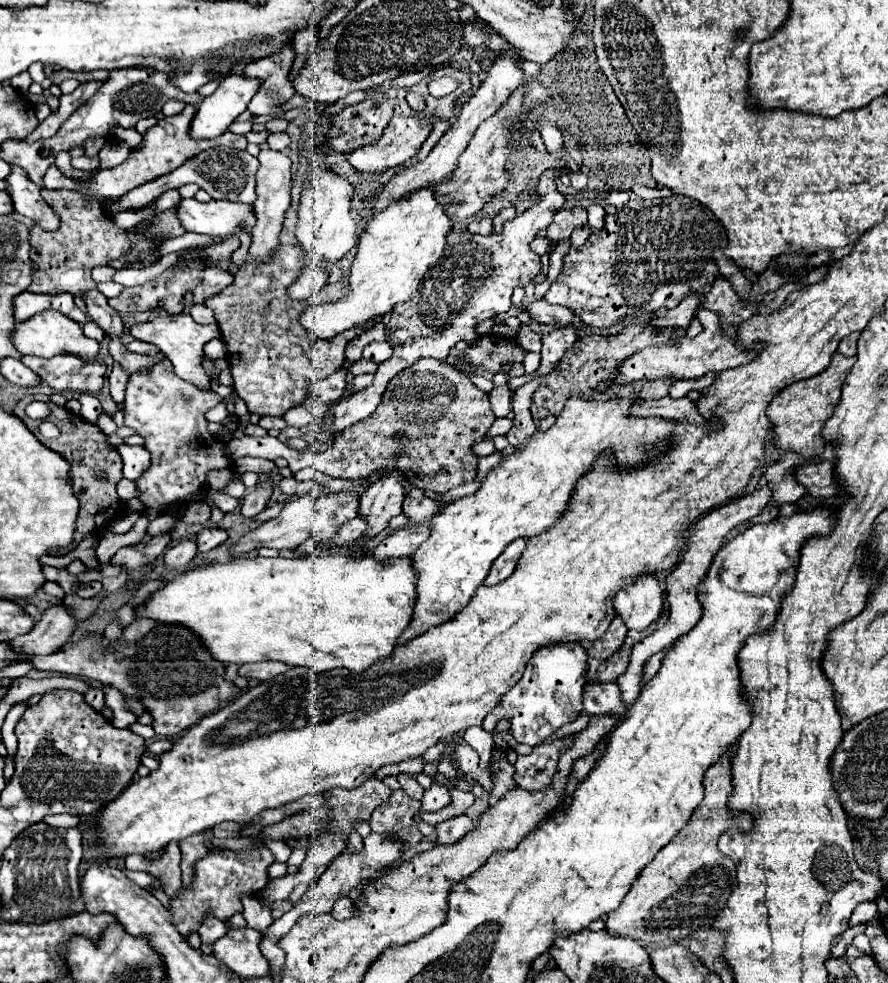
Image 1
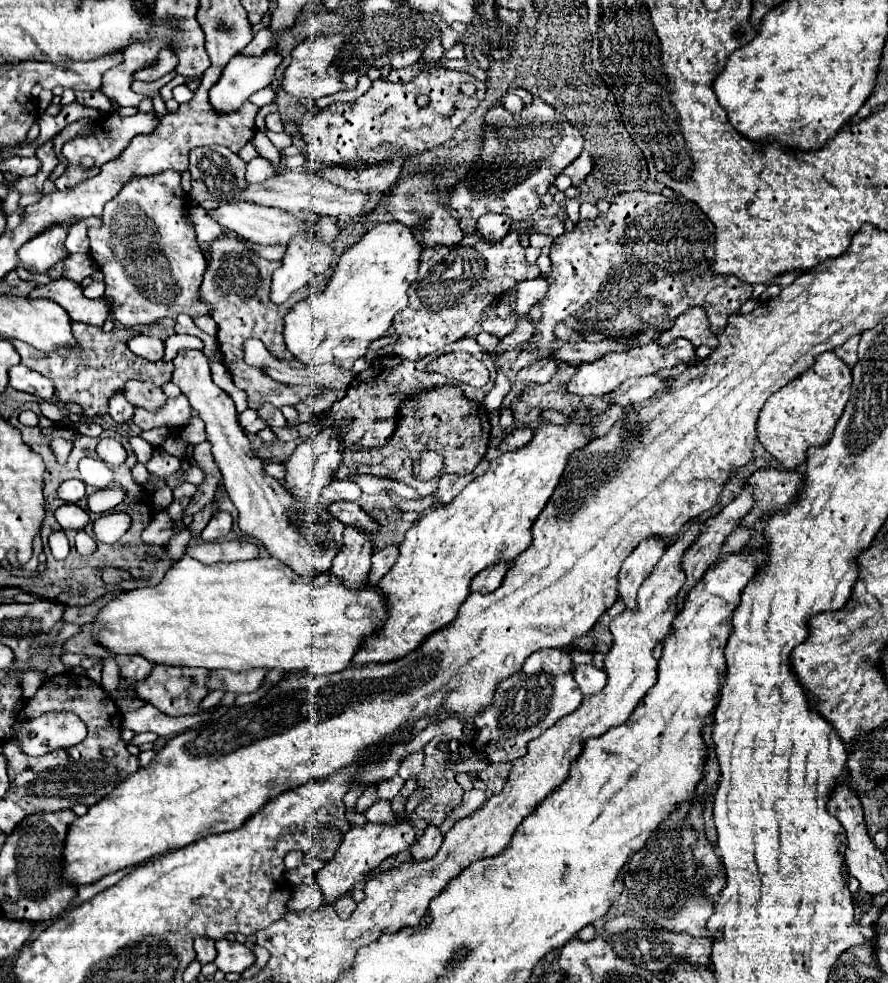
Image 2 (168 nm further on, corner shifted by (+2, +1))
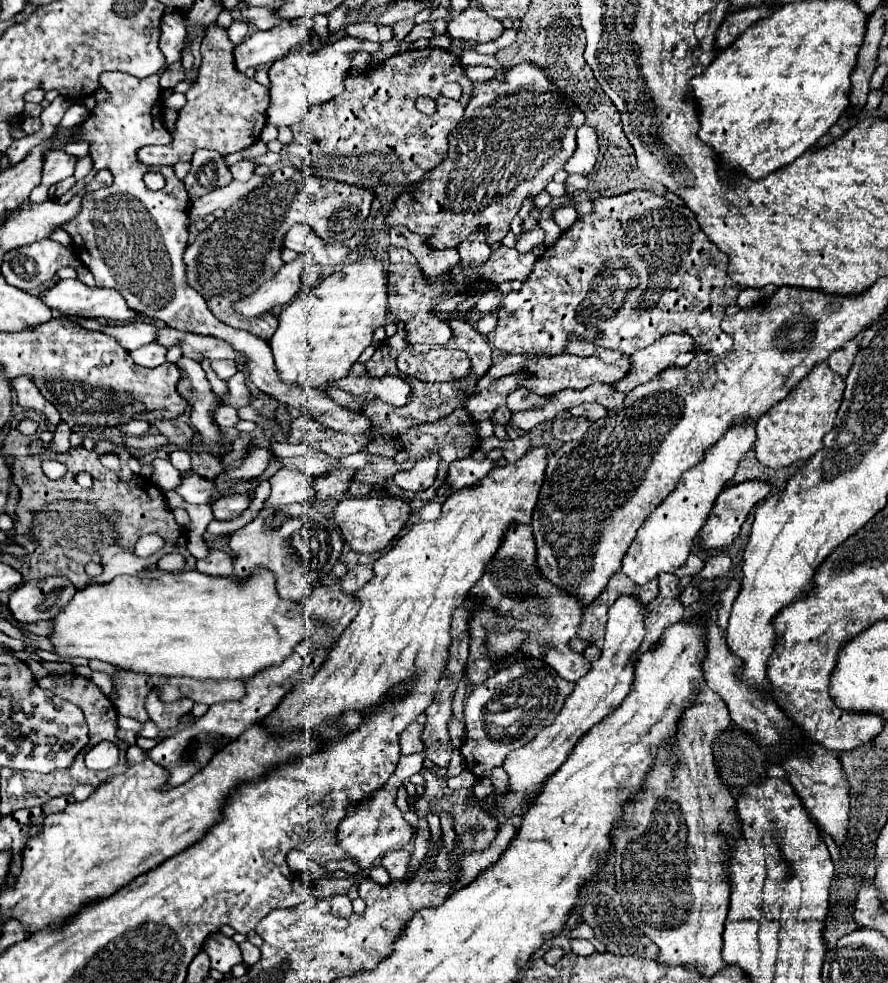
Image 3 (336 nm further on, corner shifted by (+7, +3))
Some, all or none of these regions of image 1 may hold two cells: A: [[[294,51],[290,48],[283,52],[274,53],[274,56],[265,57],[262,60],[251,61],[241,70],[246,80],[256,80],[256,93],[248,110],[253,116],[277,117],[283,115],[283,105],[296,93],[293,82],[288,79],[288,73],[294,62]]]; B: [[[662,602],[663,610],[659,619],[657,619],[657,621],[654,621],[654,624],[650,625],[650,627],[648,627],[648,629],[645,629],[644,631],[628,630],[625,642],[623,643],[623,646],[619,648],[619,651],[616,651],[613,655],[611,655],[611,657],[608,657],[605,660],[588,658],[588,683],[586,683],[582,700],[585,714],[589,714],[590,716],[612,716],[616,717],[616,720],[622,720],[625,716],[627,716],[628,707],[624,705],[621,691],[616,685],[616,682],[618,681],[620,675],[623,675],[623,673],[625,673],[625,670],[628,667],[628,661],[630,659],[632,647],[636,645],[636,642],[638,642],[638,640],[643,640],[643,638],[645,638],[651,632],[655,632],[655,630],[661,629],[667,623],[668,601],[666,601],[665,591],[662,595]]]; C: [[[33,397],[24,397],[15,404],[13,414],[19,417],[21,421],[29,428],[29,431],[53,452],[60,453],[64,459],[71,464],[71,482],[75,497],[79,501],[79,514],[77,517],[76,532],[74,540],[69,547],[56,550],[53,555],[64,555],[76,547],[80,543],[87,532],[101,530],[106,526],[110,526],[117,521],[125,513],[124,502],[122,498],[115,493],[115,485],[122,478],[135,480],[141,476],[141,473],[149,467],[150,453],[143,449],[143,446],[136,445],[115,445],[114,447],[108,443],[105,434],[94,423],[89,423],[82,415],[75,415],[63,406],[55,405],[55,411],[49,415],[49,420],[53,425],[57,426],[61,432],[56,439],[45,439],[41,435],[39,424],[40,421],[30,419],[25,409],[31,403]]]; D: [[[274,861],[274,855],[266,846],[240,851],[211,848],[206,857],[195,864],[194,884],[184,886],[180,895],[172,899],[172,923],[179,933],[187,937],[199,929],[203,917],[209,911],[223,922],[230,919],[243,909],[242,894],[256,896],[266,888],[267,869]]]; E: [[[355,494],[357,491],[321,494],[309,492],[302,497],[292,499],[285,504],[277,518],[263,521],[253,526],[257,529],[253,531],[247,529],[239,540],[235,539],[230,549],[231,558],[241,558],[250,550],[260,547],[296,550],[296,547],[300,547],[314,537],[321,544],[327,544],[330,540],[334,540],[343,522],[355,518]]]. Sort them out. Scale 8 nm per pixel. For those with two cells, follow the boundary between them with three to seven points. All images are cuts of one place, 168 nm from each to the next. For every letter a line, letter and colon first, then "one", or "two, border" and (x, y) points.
A: one
B: two, border (588, 682), (602, 683), (615, 683)
C: two, border (113, 447), (122, 463), (122, 477)
D: one
E: one

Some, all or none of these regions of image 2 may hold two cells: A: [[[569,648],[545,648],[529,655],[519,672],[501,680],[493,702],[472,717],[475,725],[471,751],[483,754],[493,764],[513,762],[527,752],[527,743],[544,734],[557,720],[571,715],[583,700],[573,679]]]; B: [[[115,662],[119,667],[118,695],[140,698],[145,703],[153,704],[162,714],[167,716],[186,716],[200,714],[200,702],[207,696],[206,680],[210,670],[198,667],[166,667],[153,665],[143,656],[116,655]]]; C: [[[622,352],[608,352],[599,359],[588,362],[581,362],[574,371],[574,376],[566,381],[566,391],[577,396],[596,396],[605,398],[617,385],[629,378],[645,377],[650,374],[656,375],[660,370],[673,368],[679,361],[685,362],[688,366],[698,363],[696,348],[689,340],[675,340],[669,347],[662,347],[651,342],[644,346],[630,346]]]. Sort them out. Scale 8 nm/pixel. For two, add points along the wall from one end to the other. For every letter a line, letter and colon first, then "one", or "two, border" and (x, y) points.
A: one
B: two, border (154, 665), (148, 677), (135, 688), (140, 697)
C: one

